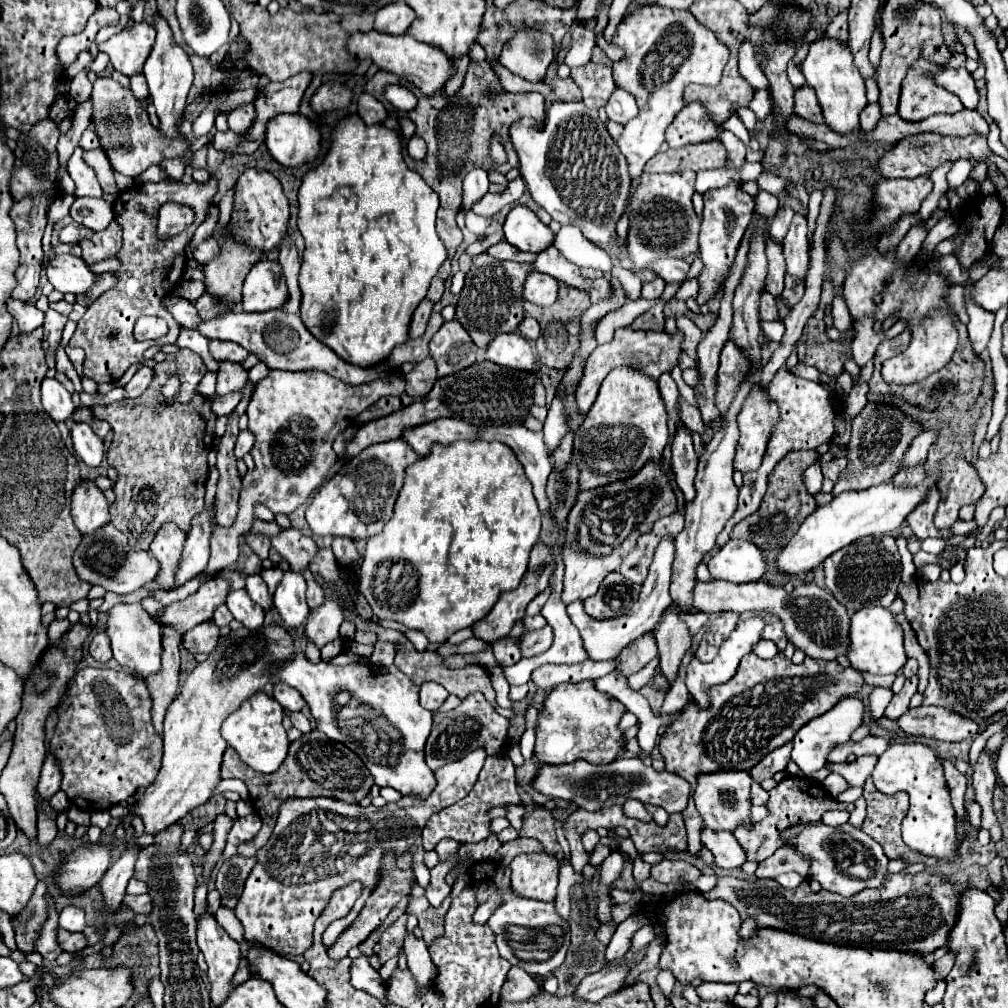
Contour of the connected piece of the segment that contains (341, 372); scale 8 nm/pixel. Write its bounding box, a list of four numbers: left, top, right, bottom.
[168,296,388,384]

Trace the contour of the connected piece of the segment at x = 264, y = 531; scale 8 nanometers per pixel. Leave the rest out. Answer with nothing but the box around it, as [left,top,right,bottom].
[248,518,284,536]

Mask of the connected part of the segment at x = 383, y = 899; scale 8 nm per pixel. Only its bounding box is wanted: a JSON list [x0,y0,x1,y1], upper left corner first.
[328,854,416,962]

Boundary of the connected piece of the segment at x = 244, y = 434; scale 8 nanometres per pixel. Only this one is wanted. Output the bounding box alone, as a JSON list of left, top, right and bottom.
[234,428,254,458]

